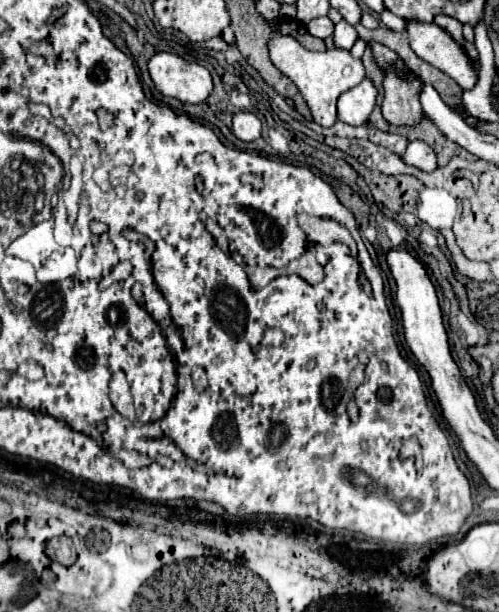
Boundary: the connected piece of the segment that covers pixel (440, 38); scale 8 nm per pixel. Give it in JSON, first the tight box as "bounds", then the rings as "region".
{"bounds":[405,20,477,90],"region":[[[405,20],[409,46],[425,62],[433,64],[451,76],[463,90],[471,90],[477,82],[477,70],[467,58],[465,50],[437,24],[423,24],[419,20]]]}

